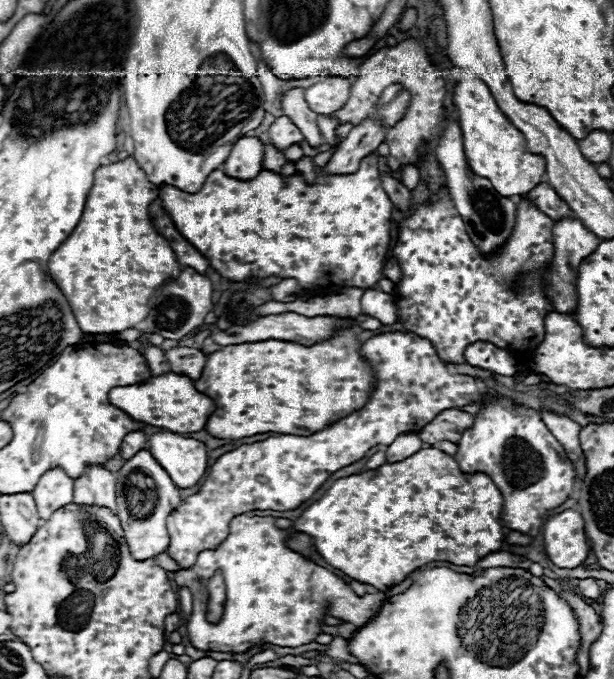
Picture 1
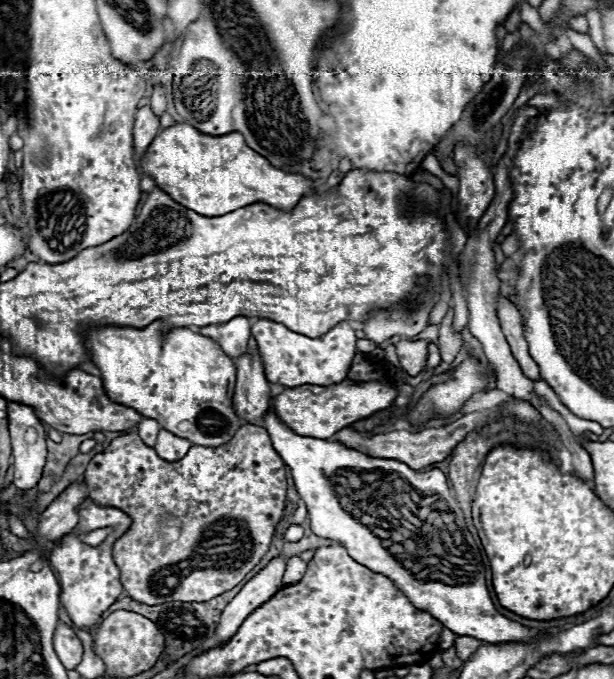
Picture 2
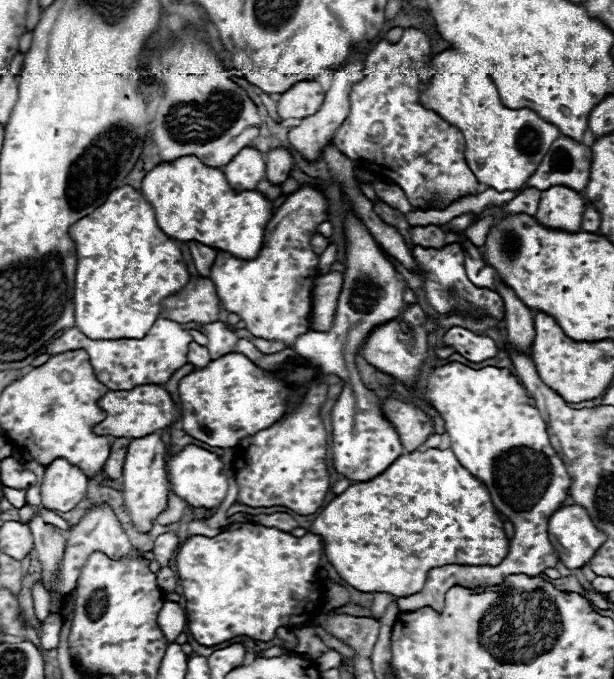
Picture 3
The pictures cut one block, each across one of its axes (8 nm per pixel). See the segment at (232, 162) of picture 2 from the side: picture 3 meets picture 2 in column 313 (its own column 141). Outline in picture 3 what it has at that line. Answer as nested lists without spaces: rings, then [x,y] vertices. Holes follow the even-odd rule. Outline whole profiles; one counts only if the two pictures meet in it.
[[[198,158],[162,162],[142,178],[142,196],[152,204],[158,228],[174,240],[196,240],[210,248],[226,250],[236,258],[256,258],[262,248],[264,228],[272,218],[272,202],[256,190],[234,192],[224,172],[202,164]]]

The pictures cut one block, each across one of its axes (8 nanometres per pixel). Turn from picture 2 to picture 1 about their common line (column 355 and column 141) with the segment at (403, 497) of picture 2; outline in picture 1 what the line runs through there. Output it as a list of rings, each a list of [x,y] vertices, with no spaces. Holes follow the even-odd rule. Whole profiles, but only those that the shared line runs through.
[[[148,448],[134,454],[124,466],[116,472],[116,516],[122,522],[124,536],[128,538],[128,546],[136,560],[154,558],[156,554],[164,552],[170,544],[166,532],[166,518],[168,514],[180,506],[182,498],[178,486],[170,480],[166,470],[154,460]]]

